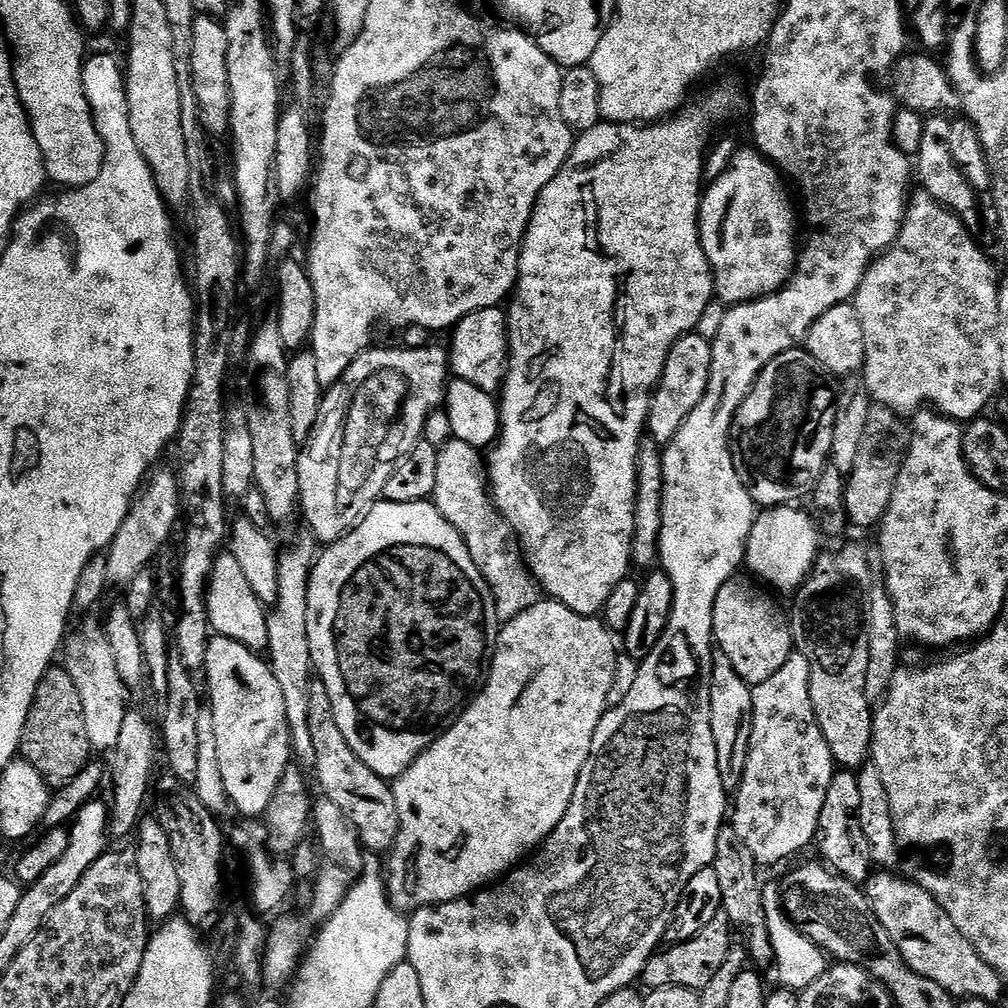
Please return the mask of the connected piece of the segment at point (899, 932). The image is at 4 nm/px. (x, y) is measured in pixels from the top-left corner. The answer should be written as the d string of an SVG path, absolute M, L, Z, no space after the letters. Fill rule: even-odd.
M892 870L873 871L866 881L866 895L878 922L886 926L886 934L890 934L894 946L898 946L902 958L922 974L922 978L938 982L950 995L960 1000L982 998L995 1005L1005 995L1005 980L980 957L962 930L950 922L950 914L938 906L921 884L896 874Z

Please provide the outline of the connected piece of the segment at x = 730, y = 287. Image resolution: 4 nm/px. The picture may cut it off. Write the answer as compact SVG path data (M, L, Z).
M748 148L737 151L724 173L715 177L700 197L700 241L712 267L715 299L721 300L724 306L745 304L779 292L792 277L798 255L798 212L792 209L792 200L784 193L782 173L766 157Z

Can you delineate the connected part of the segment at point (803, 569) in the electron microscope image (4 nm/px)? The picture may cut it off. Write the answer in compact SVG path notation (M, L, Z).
M796 506L761 511L750 530L746 568L753 572L751 575L757 581L765 580L760 582L769 589L777 588L780 592L795 593L797 588L804 585L804 579L812 573L816 557L822 548L820 540L822 541L822 536L818 531L817 521L813 517L811 520L806 513L799 512Z

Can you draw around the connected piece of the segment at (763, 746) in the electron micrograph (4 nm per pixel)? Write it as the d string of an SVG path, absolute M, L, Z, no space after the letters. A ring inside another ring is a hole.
M793 651L782 670L752 690L754 714L746 774L734 794L732 827L762 866L776 864L815 841L834 761L810 702L810 662Z

